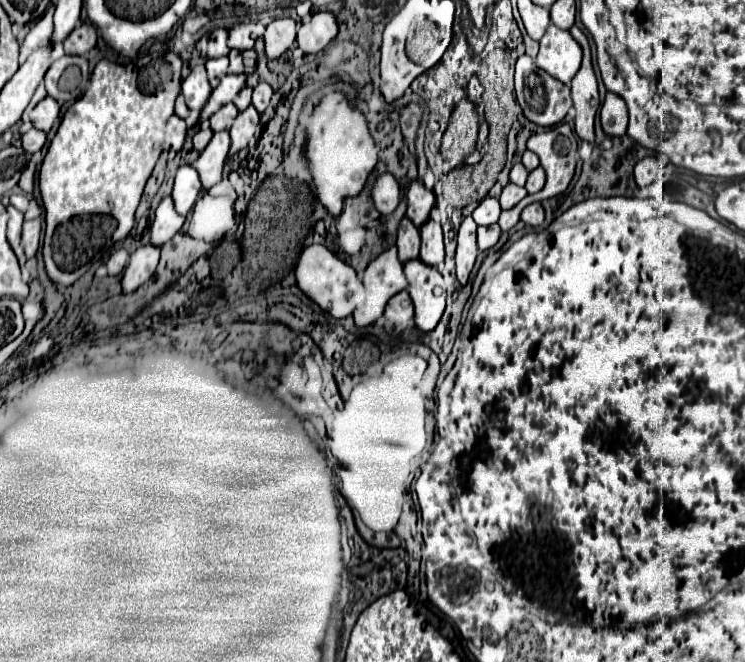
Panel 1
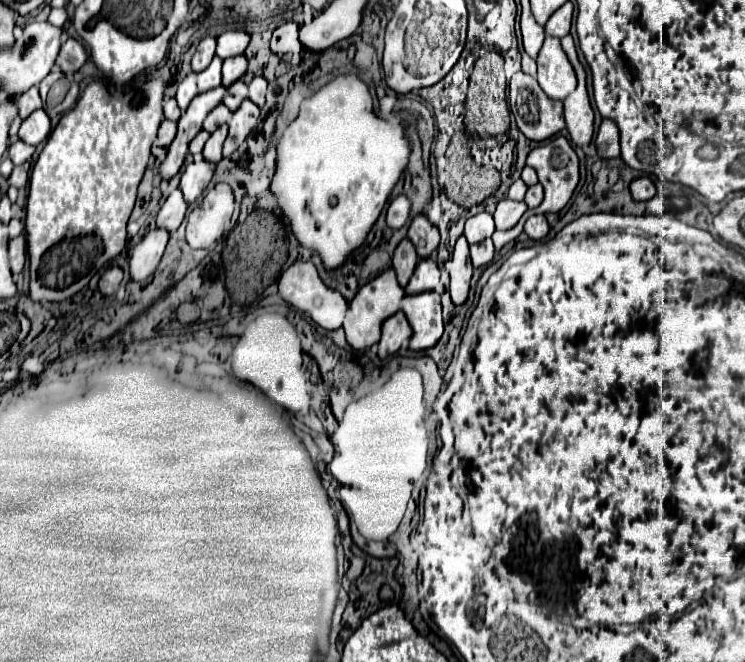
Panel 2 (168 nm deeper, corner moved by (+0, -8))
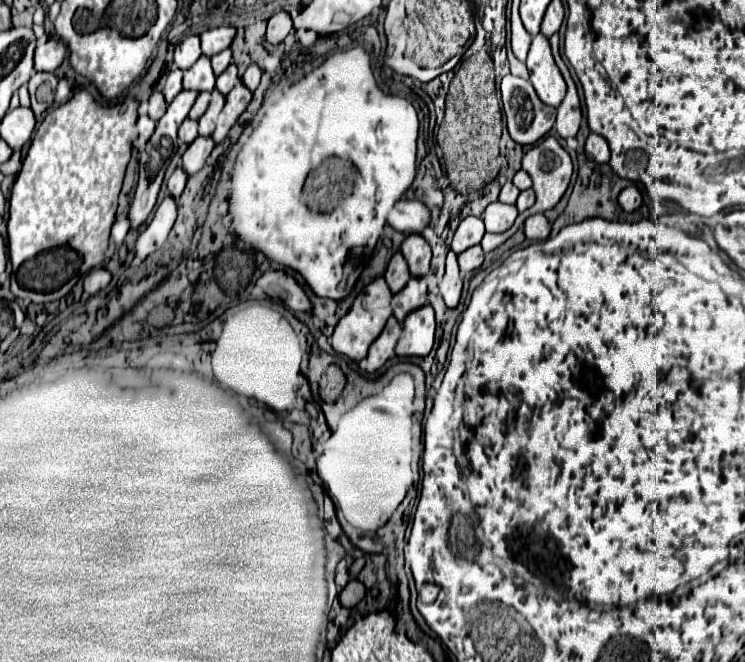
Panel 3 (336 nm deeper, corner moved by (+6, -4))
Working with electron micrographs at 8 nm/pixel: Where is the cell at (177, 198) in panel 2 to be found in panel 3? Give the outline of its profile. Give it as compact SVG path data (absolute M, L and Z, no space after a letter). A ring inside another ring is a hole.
M177 167L175 173L167 181L167 195L173 197L173 199L179 199L181 193L183 193L183 189L185 189L185 181L187 181L185 171L181 167Z

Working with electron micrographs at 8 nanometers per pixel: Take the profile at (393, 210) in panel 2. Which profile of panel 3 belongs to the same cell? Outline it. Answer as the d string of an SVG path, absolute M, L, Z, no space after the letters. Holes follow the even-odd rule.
M401 199L387 217L387 223L403 233L421 233L429 223L429 209L415 199Z

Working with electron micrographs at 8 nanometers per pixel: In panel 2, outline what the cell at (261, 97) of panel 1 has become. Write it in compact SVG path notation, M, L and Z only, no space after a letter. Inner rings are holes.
M255 77L249 83L249 99L253 103L257 103L259 107L263 107L265 103L265 93L267 93L267 79L265 77Z

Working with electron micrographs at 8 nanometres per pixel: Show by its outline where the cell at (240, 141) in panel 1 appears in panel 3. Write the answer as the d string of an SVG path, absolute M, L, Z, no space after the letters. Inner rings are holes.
M237 83L237 87L233 87L233 91L227 95L227 103L217 119L217 129L213 133L213 141L217 145L229 135L229 129L237 123L239 115L247 109L249 103L251 103L251 91L243 83Z

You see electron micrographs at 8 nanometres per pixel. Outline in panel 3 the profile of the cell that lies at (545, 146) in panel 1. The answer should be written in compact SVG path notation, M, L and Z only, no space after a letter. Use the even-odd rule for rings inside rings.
M549 135L549 137L545 137L541 143L537 143L535 147L531 147L531 149L525 153L525 157L523 157L523 169L525 169L525 171L531 175L531 179L533 179L533 189L535 189L535 193L537 193L537 201L535 201L533 207L529 207L527 211L519 213L515 225L513 225L511 229L507 229L505 233L487 233L487 235L483 237L483 241L481 241L481 247L483 247L485 253L493 251L493 249L499 247L503 241L507 241L507 239L523 225L523 221L525 221L529 215L543 213L543 211L547 211L547 209L553 209L553 207L559 203L559 199L563 197L563 193L565 193L567 187L569 187L571 173L573 173L573 163L571 163L569 153L559 145L559 141L557 141L553 135Z

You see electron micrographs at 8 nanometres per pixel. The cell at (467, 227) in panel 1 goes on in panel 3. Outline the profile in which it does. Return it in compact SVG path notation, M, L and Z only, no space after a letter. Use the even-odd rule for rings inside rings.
M453 251L447 253L447 269L445 269L445 277L439 285L441 289L441 295L445 299L445 305L447 307L457 307L461 298L461 287L463 287L463 281L461 281L461 275L459 275L459 265L457 265L457 255Z

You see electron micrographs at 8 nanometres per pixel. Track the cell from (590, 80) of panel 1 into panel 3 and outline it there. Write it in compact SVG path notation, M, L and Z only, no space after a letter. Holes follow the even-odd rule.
M553 35L549 41L551 41L555 63L561 69L561 75L563 75L563 79L567 83L567 95L565 95L563 103L557 107L557 123L555 123L557 133L563 139L567 139L567 137L575 137L577 131L579 131L581 117L583 117L583 113L581 113L581 101L579 101L579 95L577 95L577 87L575 87L575 83L571 79L571 73L569 73L565 61L559 55L559 35Z

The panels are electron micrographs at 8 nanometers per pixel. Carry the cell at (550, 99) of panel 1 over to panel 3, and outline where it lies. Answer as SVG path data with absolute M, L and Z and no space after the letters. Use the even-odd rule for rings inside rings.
M509 73L501 79L501 95L507 129L517 143L535 145L555 125L555 107L541 103L529 81Z

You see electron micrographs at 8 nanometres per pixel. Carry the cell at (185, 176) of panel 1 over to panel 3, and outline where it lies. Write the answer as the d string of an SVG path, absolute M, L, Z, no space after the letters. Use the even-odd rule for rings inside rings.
M197 137L197 139L187 147L187 151L185 151L185 155L183 155L183 161L181 161L181 167L185 169L185 173L187 173L189 177L193 177L197 171L203 169L203 165L205 165L207 157L211 155L213 147L215 147L215 143L213 143L211 137Z

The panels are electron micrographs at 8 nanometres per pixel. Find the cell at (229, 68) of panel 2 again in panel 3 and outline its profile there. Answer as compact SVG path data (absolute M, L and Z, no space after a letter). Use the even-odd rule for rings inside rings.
M231 49L213 55L213 57L211 57L211 63L213 63L213 71L215 71L215 75L221 75L221 73L229 67L229 63L231 63Z

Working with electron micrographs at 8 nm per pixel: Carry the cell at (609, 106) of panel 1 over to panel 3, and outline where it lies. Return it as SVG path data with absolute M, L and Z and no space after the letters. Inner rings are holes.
M589 133L587 143L585 143L585 155L597 163L607 163L609 161L609 143L605 137L597 133Z

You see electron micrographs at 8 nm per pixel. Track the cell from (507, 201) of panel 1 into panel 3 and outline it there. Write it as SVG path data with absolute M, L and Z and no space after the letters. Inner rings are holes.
M495 201L495 203L489 203L485 213L483 213L483 221L485 221L485 227L489 233L503 233L507 231L515 217L517 217L517 207L515 205L505 205L501 201Z

